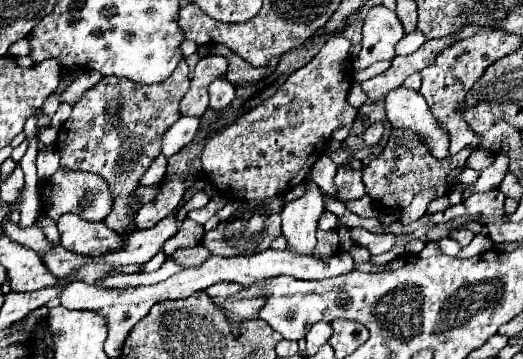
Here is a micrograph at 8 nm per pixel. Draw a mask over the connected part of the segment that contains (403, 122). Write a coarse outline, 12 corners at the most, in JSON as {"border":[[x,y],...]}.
{"border":[[395,99],[393,127],[417,133],[437,159],[449,157],[449,133],[425,99]]}

